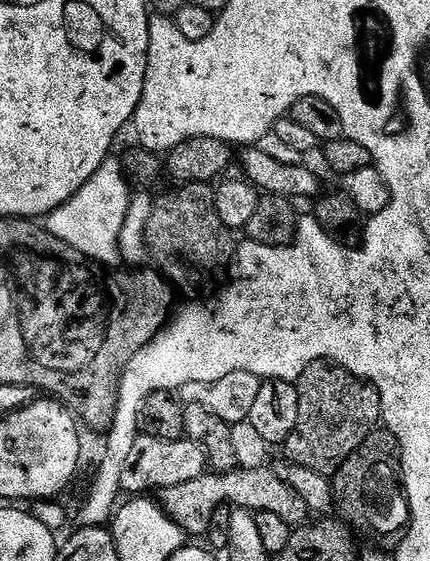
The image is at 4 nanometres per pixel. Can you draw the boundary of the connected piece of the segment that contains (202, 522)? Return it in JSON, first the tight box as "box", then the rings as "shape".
{"box":[163,467,306,531],"shape":[[[237,467],[234,473],[206,472],[193,481],[185,481],[181,485],[164,490],[163,508],[186,531],[207,528],[213,521],[213,512],[224,501],[230,501],[230,506],[250,511],[268,512],[277,509],[275,515],[285,513],[285,509],[289,509],[289,513],[297,513],[297,517],[302,517],[301,504],[306,501],[304,496],[300,496],[298,501],[293,501],[293,498],[298,495],[296,488],[289,486],[288,489],[283,482],[277,481],[276,475],[267,468],[269,467],[255,469]]]}

